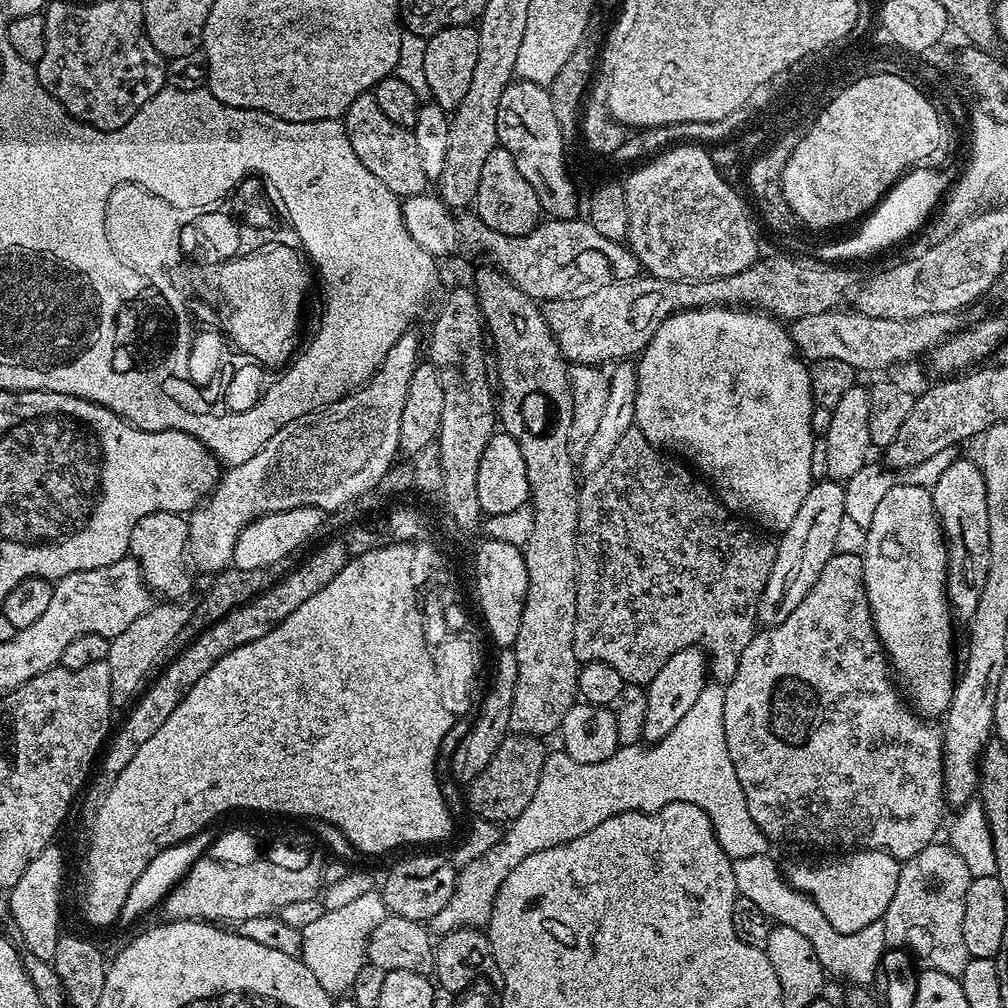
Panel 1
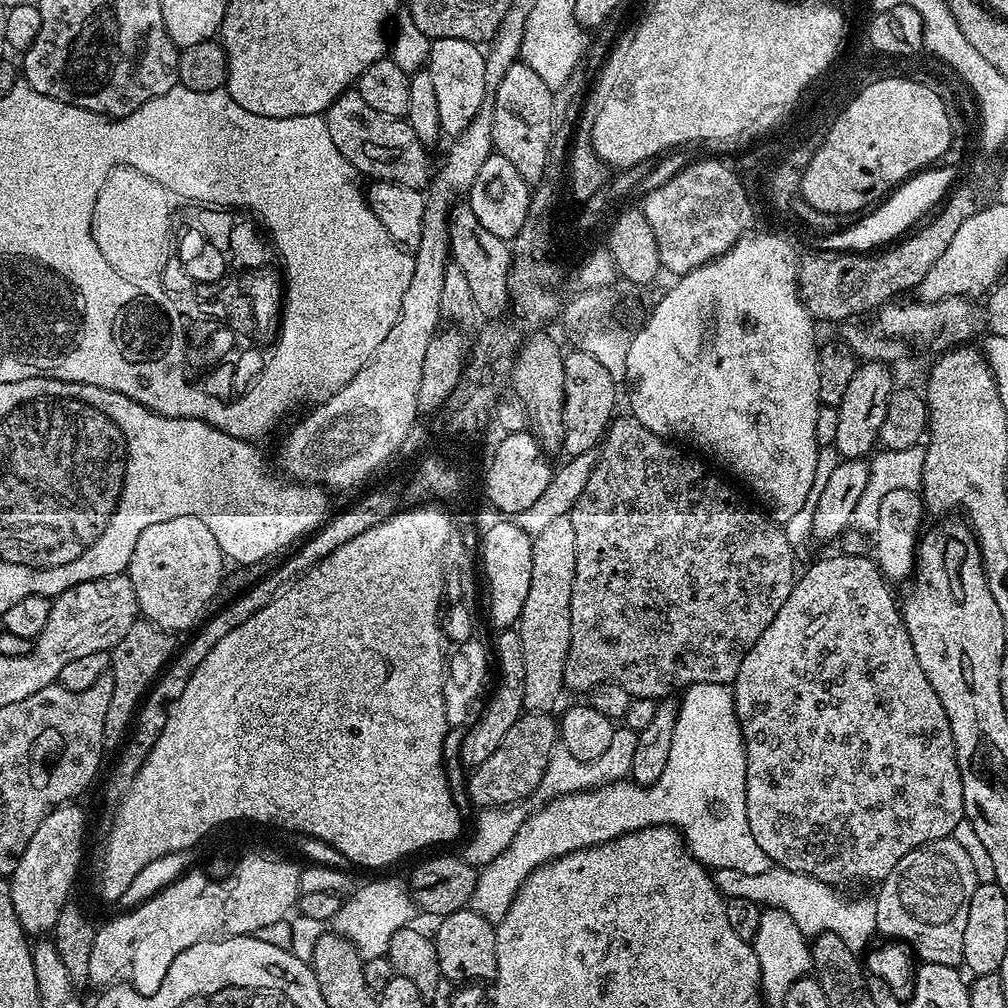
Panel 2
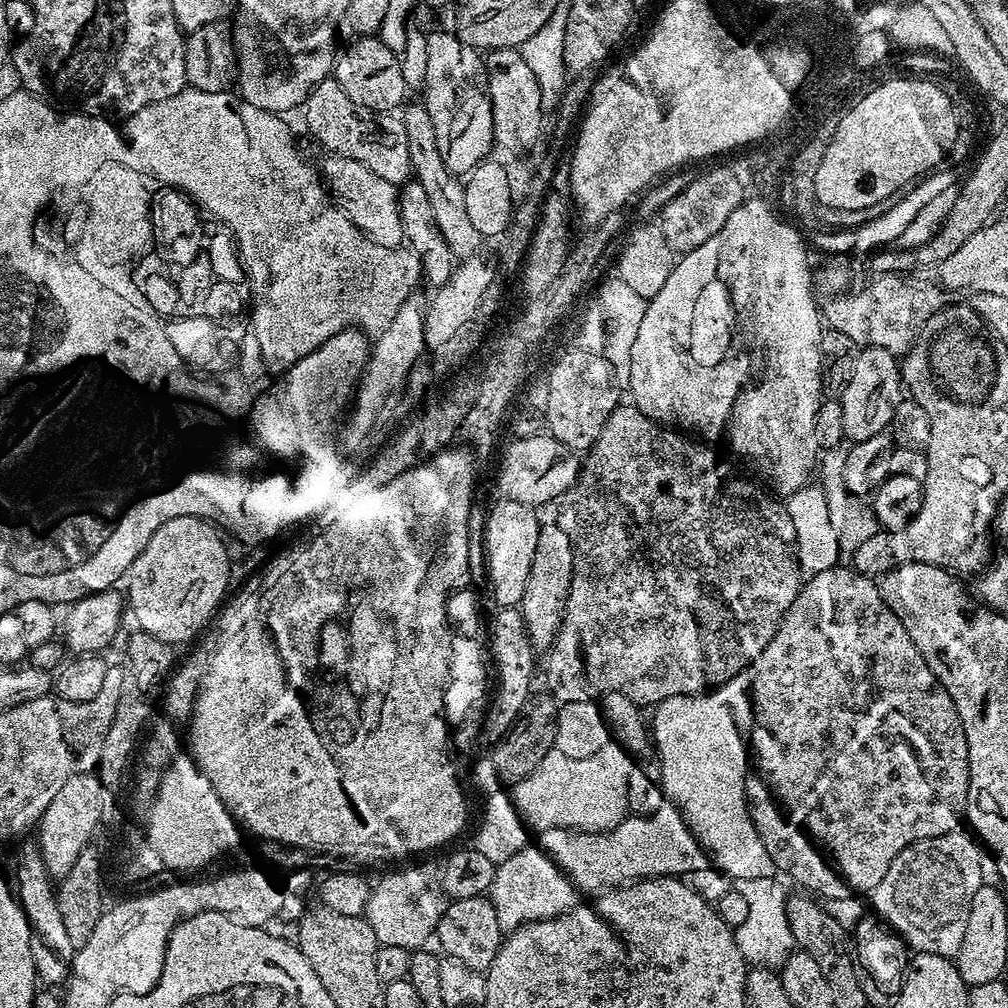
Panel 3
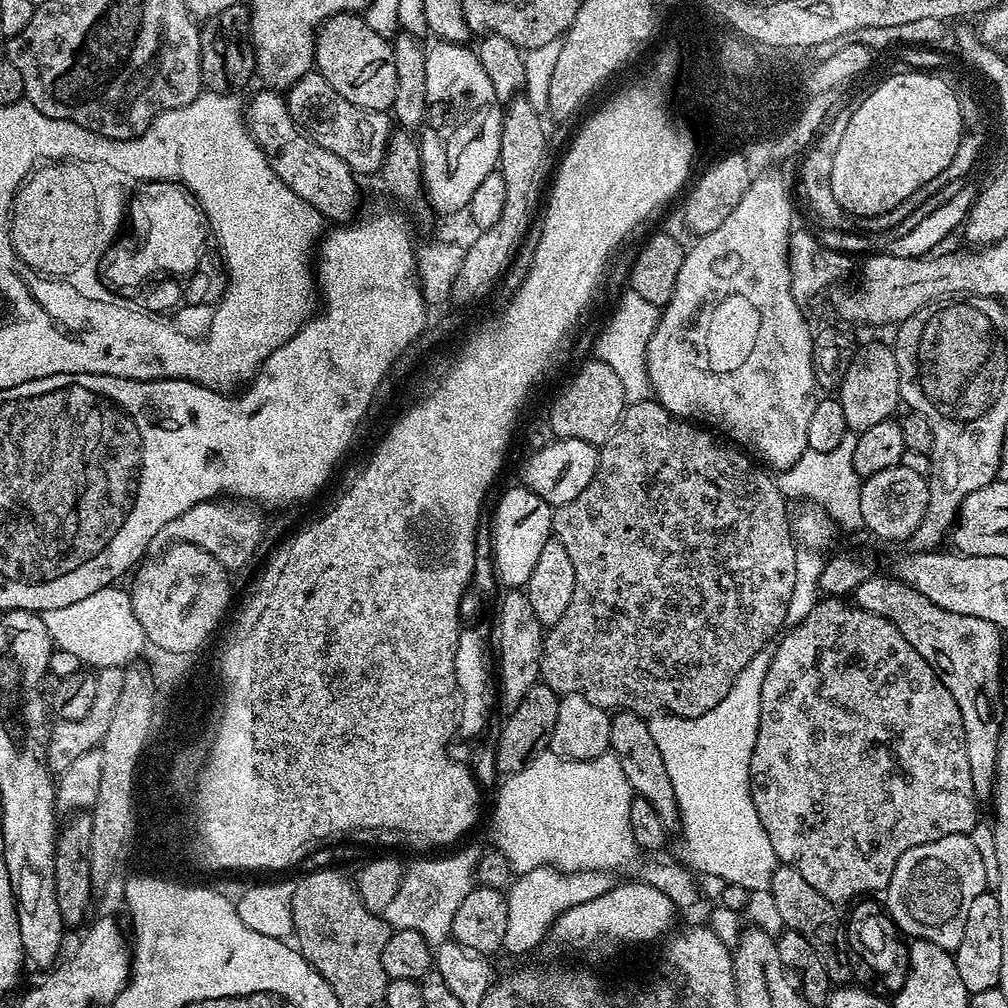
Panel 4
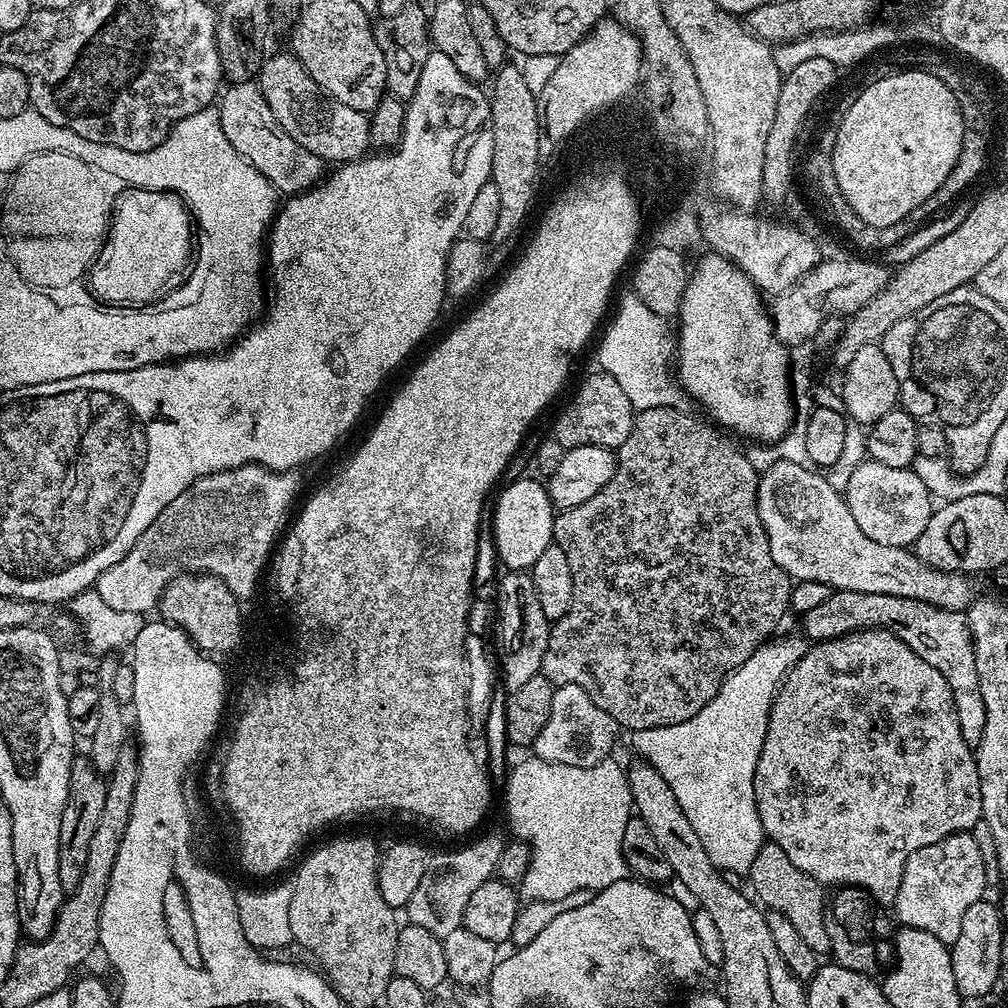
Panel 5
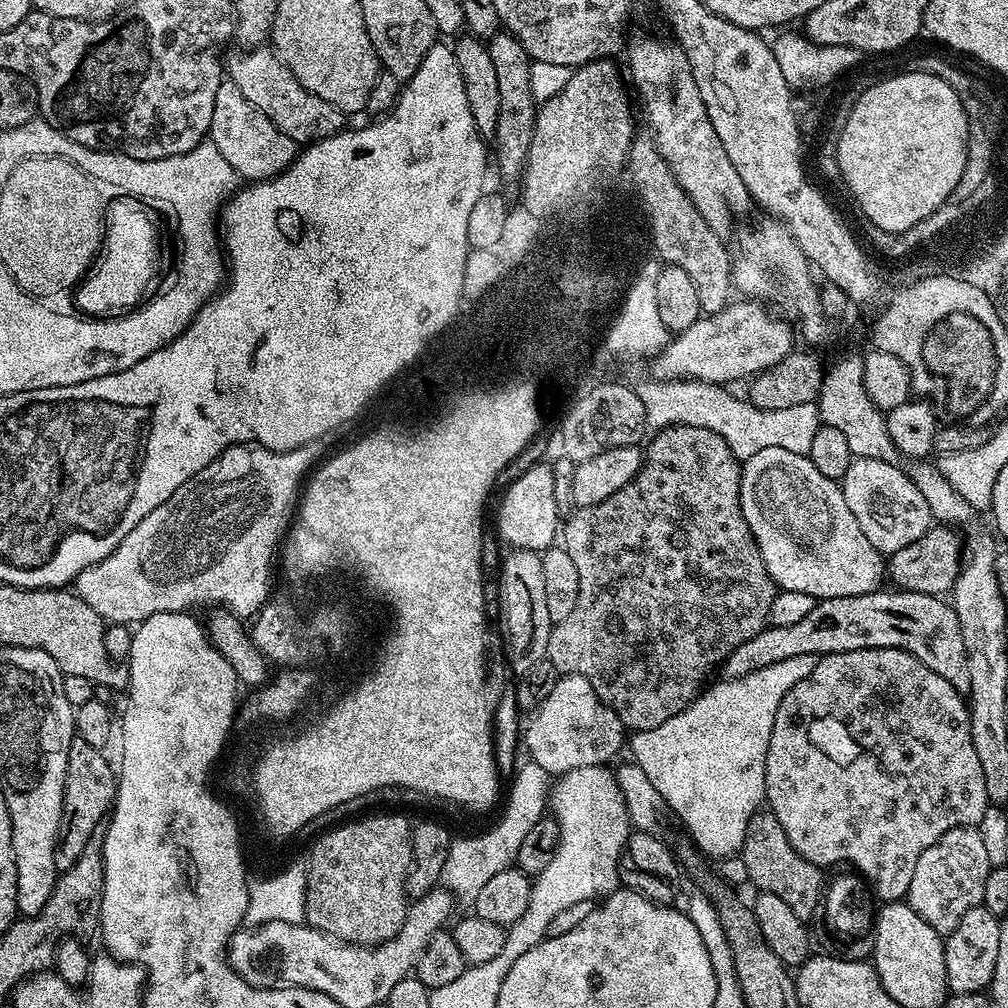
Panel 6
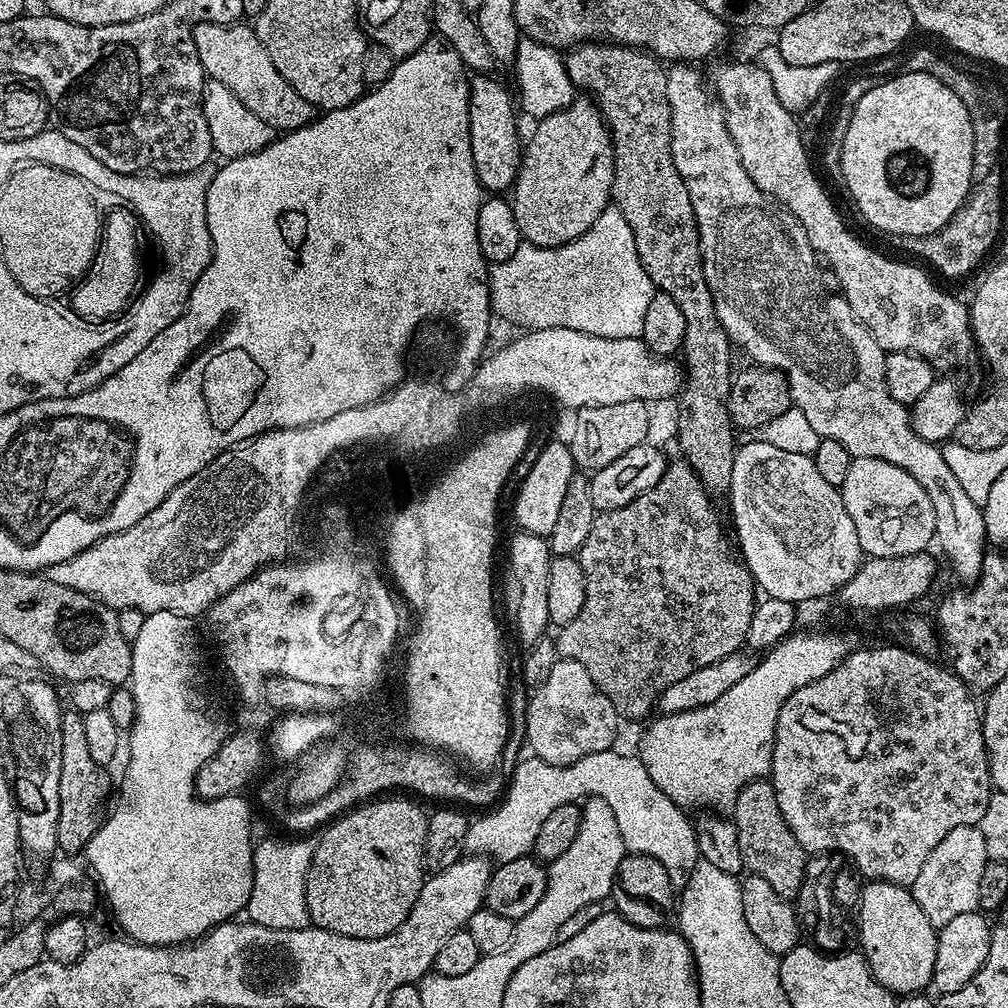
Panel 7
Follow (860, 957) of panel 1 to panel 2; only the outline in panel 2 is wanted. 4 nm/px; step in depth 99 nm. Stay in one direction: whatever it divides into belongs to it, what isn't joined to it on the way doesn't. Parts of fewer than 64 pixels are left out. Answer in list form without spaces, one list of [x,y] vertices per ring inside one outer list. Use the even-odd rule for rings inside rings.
[[[769,866],[762,874],[742,874],[742,870],[733,868],[717,868],[714,872],[716,887],[727,899],[746,898],[759,906],[781,908],[794,918],[794,926],[802,930],[809,938],[821,936],[823,932],[833,932],[850,946],[857,954],[869,947],[871,936],[877,935],[878,906],[875,899],[847,900],[839,896],[837,889],[831,884],[822,882],[813,876],[795,872],[789,868]]]

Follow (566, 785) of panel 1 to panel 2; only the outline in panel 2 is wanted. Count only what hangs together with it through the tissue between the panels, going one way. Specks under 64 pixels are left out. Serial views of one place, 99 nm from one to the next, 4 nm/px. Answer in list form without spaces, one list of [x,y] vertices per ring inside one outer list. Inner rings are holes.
[[[690,684],[683,689],[684,701],[679,701],[680,713],[674,726],[674,738],[670,750],[670,762],[658,782],[647,786],[625,778],[613,784],[602,784],[599,788],[588,788],[584,792],[568,792],[564,796],[554,796],[541,803],[536,813],[525,815],[518,826],[510,846],[494,858],[486,867],[479,869],[471,907],[492,925],[502,922],[514,902],[517,890],[526,882],[534,870],[552,860],[562,858],[571,852],[601,844],[618,838],[627,832],[637,832],[650,826],[666,824],[676,829],[684,837],[684,844],[695,860],[705,868],[733,868],[742,874],[762,874],[770,866],[766,850],[754,842],[750,830],[750,818],[746,818],[746,758],[744,739],[740,733],[740,723],[736,717],[736,707],[732,701],[732,690],[727,684]]]

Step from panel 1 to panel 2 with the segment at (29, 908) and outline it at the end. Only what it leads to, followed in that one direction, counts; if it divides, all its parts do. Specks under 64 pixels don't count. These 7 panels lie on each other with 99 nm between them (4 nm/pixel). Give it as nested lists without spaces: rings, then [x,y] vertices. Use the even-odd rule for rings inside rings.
[[[60,805],[42,820],[8,878],[15,916],[27,935],[42,936],[53,931],[61,910],[69,903],[70,890],[82,862],[86,828],[86,818],[76,806]]]

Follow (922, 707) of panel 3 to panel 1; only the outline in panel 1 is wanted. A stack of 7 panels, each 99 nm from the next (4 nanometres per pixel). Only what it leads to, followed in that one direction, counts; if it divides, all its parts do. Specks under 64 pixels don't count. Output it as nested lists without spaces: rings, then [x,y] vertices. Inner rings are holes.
[[[840,552],[832,555],[826,562],[826,566],[822,566],[822,574],[818,574],[818,582],[814,582],[814,586],[810,586],[806,598],[802,598],[802,602],[798,602],[798,606],[794,606],[794,611],[790,613],[790,618],[786,618],[786,622],[781,624],[765,627],[763,630],[757,631],[756,635],[752,637],[750,646],[746,646],[746,650],[742,650],[742,658],[738,658],[738,670],[734,674],[734,678],[724,688],[724,729],[726,730],[726,746],[730,750],[730,758],[734,762],[734,774],[738,774],[738,782],[748,799],[750,818],[754,818],[758,830],[762,830],[762,834],[772,842],[789,840],[792,844],[817,844],[820,848],[828,848],[824,850],[863,850],[869,848],[879,852],[889,852],[895,860],[901,862],[914,858],[914,854],[918,854],[926,845],[933,843],[937,839],[936,831],[939,830],[940,823],[944,820],[944,808],[946,809],[946,797],[944,794],[944,734],[937,725],[936,729],[932,724],[935,723],[931,719],[921,716],[919,712],[913,710],[906,703],[888,663],[888,654],[885,652],[884,647],[880,645],[880,639],[872,621],[872,611],[866,598],[863,555]]]

